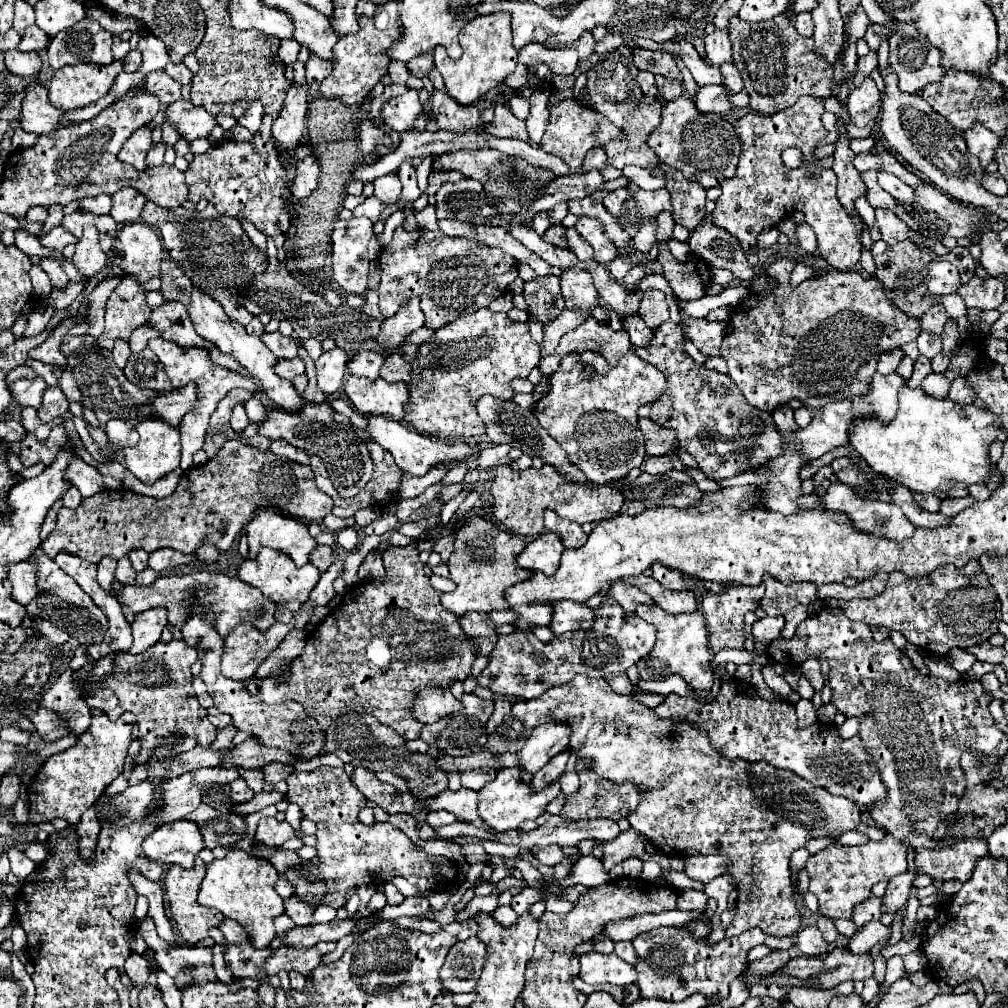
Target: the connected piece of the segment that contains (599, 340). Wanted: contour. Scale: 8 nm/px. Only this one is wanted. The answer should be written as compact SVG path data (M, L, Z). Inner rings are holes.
M588 318L582 326L578 326L576 330L568 332L562 342L558 344L556 352L552 356L544 356L538 364L538 368L542 370L542 374L550 376L558 370L560 360L566 354L576 354L576 352L584 352L584 350L600 350L602 356L606 356L610 366L616 366L618 360L632 348L630 336L626 330L612 330L610 326L600 326L596 320Z

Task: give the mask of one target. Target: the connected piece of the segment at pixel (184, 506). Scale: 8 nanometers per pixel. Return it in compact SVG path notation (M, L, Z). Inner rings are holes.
M226 440L216 458L186 470L178 488L168 498L156 500L124 488L104 488L98 496L84 498L74 510L62 508L56 528L48 540L42 542L42 548L50 558L58 552L70 552L98 564L104 556L120 560L138 548L146 552L174 548L192 554L202 546L202 538L210 536L216 548L224 552L260 510L278 510L298 520L320 520L330 514L332 498L316 488L310 466L280 458L270 450L262 452L240 440ZM220 530L224 530L222 536Z

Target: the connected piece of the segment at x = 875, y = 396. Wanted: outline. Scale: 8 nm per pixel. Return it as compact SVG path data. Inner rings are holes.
M876 372L872 376L868 394L854 396L850 400L830 402L824 408L820 408L806 428L800 428L798 432L794 432L794 436L788 442L786 440L782 442L782 450L784 450L782 456L770 460L768 464L752 468L752 472L760 472L762 468L768 468L768 482L764 486L756 486L756 492L746 502L742 502L742 510L740 512L748 510L748 508L754 508L754 506L766 508L770 512L780 512L780 514L794 514L800 508L821 508L823 506L821 498L818 498L816 494L804 494L802 492L800 470L808 462L824 456L826 452L836 450L840 446L846 446L850 442L848 440L848 426L850 426L850 422L864 420L864 418L876 418L876 420L880 420L884 424L890 422L896 416L898 392L900 392L900 388L904 384L906 384L906 380L898 372L892 372L892 374L886 374L886 376Z

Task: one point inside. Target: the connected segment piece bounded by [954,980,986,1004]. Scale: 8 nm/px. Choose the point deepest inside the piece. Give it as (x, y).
(974, 986)

